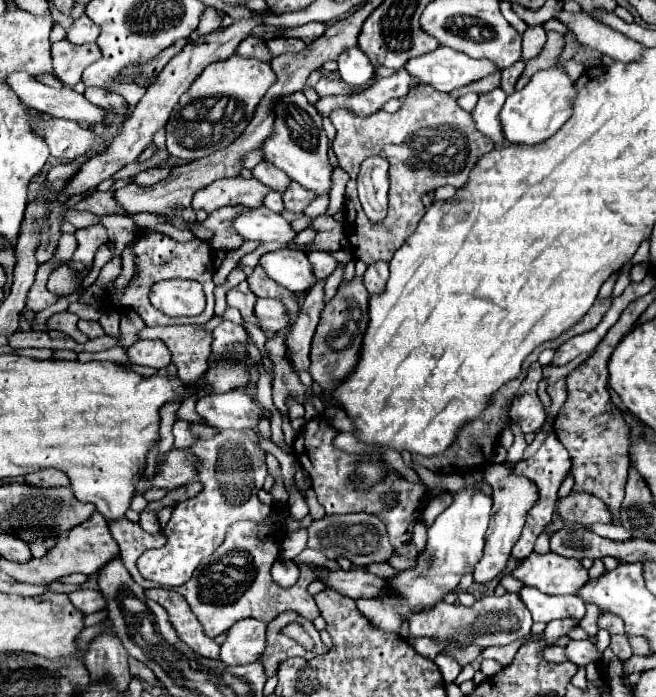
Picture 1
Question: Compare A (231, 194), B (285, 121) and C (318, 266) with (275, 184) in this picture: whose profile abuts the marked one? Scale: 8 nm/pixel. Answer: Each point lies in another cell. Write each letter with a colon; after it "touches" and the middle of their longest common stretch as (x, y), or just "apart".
A: touches (262, 183)
B: touches (279, 168)
C: apart

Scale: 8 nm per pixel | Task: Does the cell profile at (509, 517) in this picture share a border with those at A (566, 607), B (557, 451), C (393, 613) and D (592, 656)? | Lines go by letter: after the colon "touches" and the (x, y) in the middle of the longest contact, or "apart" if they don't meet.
A: apart
B: touches (530, 506)
C: touches (485, 535)
D: apart

